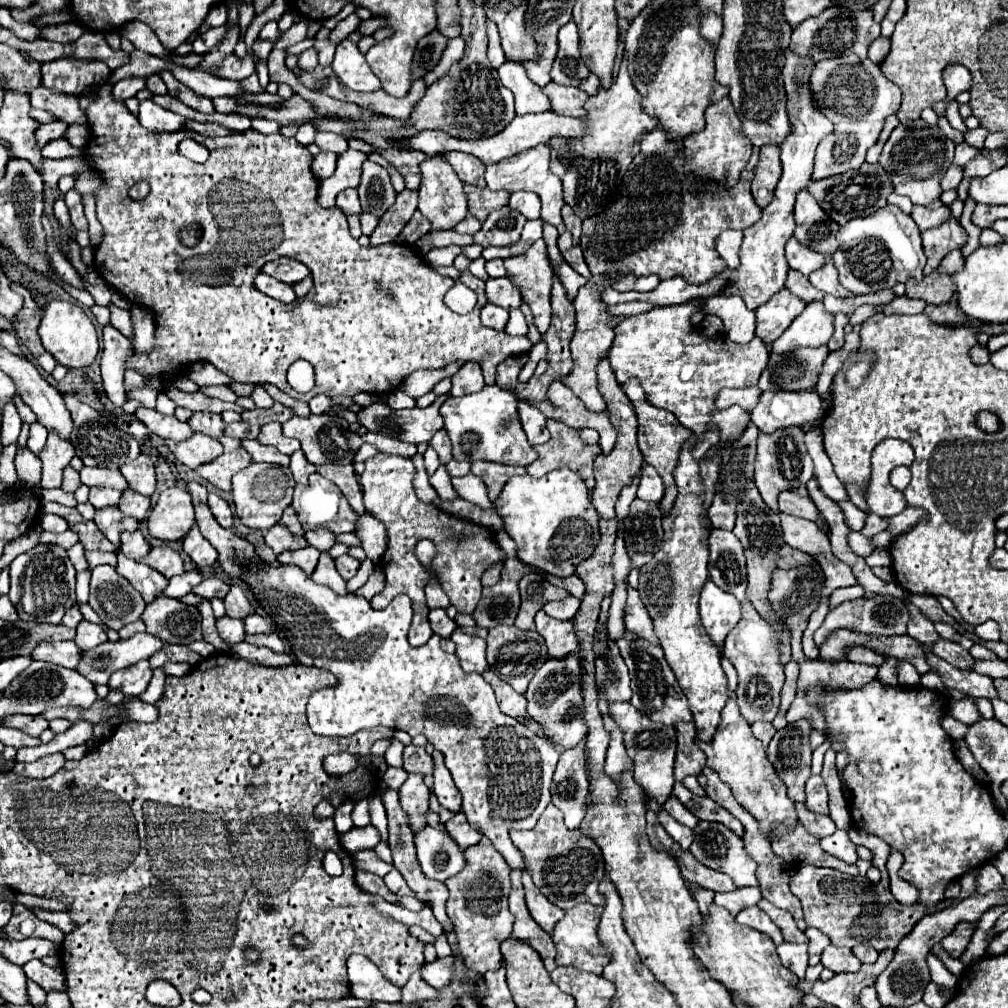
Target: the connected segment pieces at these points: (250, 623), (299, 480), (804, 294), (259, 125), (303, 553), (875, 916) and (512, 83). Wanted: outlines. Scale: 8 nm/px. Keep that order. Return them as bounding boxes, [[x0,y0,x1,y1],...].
[[244,614,274,634],[290,450,316,484],[786,270,824,304],[252,118,280,134],[278,546,320,576],[792,866,940,952],[498,62,550,114]]

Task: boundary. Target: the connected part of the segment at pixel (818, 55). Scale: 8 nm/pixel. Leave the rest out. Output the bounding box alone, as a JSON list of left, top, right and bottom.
[790,6,880,62]

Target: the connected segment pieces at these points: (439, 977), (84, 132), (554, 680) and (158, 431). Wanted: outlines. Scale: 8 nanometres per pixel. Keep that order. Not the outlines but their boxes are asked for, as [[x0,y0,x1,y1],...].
[[422,956,454,990],[64,124,90,146],[526,652,588,748],[134,408,194,440]]

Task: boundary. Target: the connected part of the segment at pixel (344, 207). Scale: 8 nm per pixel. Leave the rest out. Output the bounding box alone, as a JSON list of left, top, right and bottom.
[336,190,362,214]

